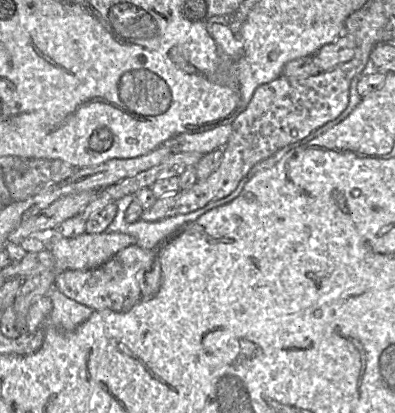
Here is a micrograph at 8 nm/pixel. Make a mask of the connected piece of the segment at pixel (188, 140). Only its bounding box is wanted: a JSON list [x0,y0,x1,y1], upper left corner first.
[161,123,232,154]

